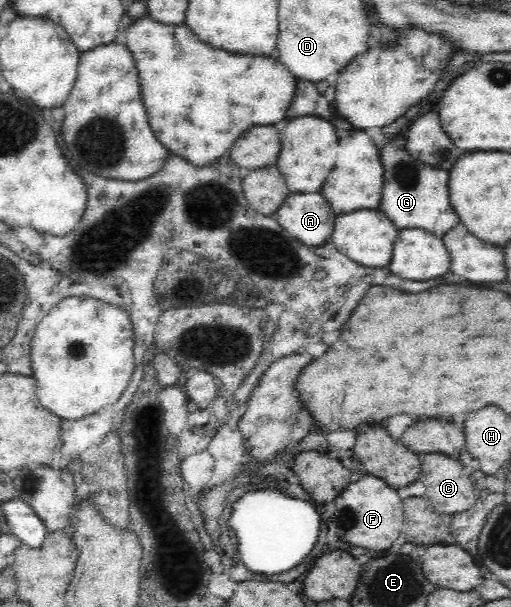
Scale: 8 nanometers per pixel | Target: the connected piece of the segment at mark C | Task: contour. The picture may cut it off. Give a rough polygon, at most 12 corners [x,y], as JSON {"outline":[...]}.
{"outline":[[425,454],[424,497],[449,518],[475,504],[458,460]]}

